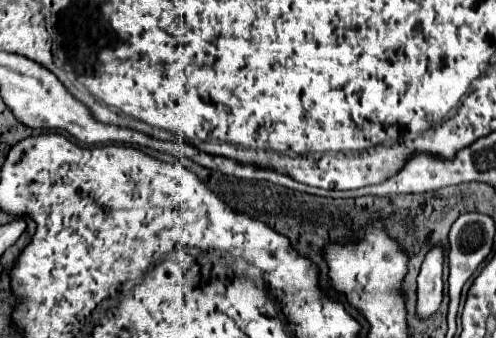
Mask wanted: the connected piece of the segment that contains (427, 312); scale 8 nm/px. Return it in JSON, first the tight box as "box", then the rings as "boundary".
{"box":[417,249,443,321],"boundary":[[[431,249],[421,265],[421,273],[417,277],[417,317],[425,321],[433,313],[437,313],[443,297],[443,249]]]}

